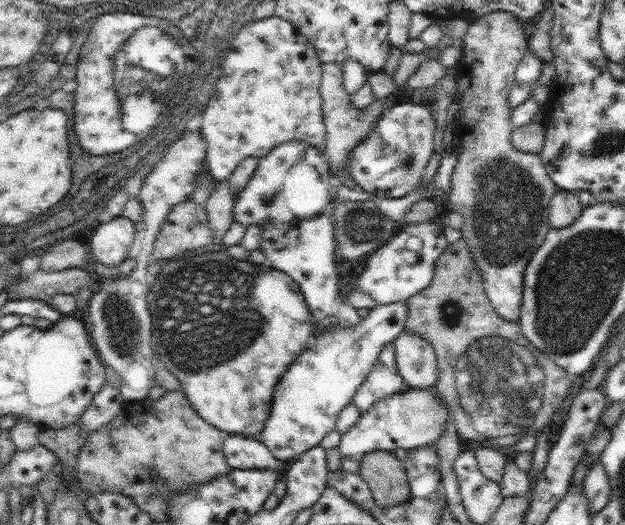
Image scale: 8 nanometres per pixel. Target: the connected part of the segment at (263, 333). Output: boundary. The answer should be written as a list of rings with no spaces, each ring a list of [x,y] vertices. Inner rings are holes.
[[[204,247],[161,262],[164,265],[162,265],[160,273],[155,276],[155,279],[151,279],[150,295],[152,295],[152,301],[148,297],[148,311],[152,315],[153,323],[151,344],[156,355],[162,361],[166,370],[170,371],[180,381],[181,388],[185,391],[188,401],[202,419],[205,419],[220,431],[259,439],[266,420],[270,417],[274,388],[277,387],[281,377],[288,370],[290,363],[302,354],[302,349],[313,339],[314,329],[312,327],[314,327],[315,317],[310,313],[308,304],[304,300],[304,294],[300,292],[298,284],[287,273],[274,269],[267,260],[260,265],[253,264],[250,260],[239,261],[230,257],[227,251],[210,251],[210,253],[207,253],[207,249]]]

